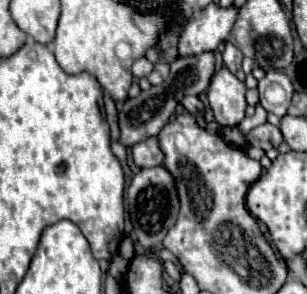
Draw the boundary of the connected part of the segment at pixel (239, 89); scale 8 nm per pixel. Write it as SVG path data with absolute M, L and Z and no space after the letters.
M221 68L213 74L207 96L217 124L237 126L245 118L245 90L245 84L237 80L227 68Z

